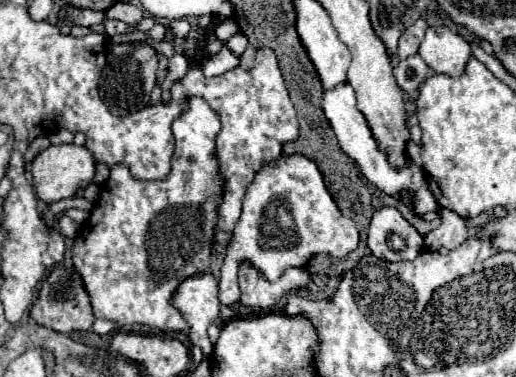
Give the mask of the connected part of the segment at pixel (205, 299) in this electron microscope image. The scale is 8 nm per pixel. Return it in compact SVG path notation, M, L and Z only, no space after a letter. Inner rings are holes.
M211 272L189 276L179 284L173 304L189 322L191 342L203 350L203 358L209 358L213 344L207 336L207 326L219 316L219 278Z

